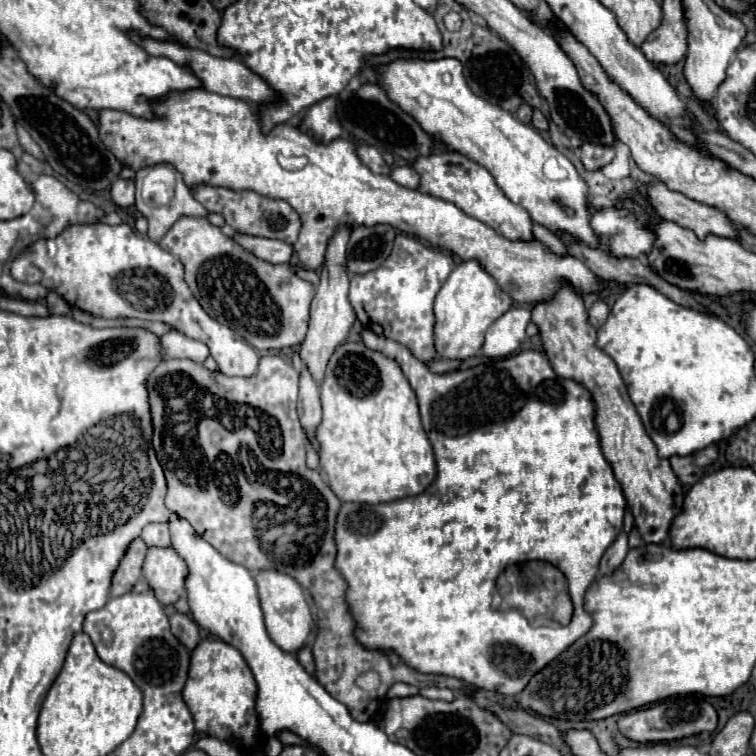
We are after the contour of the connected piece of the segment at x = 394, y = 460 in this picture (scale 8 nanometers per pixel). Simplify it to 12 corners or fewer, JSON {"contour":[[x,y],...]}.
{"contour":[[341,344],[321,384],[321,472],[341,502],[437,476],[399,364]]}

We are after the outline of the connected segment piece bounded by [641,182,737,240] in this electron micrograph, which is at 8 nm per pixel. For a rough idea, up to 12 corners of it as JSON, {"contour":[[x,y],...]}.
{"contour":[[663,182],[641,186],[655,212],[693,230],[737,238],[719,208],[669,190]]}

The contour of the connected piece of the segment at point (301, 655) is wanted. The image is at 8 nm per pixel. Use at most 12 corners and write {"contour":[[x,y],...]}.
{"contour":[[305,644],[297,658],[301,666],[313,676],[315,660],[311,646]]}

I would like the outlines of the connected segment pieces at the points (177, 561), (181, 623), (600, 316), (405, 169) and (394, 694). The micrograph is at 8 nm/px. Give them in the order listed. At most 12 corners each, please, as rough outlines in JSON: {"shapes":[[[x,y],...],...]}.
{"shapes":[[[149,548],[143,576],[163,606],[187,594],[187,564]],[[189,614],[169,618],[171,632],[191,652],[201,640],[199,626]],[[597,300],[589,308],[589,322],[599,328],[605,324],[609,306]],[[401,166],[391,178],[403,188],[417,190],[421,176],[413,166]],[[397,682],[389,688],[387,698],[419,694],[417,686]]]}

